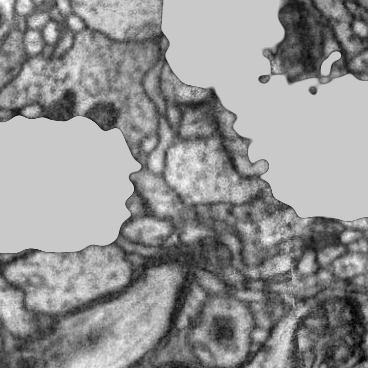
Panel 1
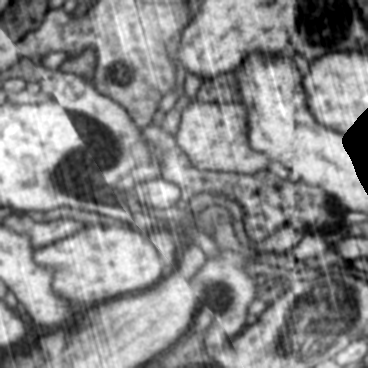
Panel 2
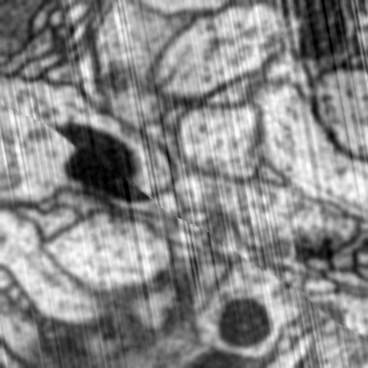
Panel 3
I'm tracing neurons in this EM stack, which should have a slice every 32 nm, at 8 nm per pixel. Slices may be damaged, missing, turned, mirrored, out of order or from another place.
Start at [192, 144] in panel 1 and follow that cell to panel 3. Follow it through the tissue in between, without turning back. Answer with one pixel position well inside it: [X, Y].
[223, 140]

